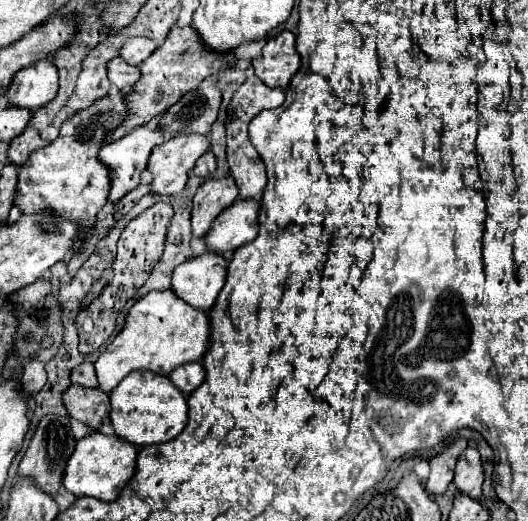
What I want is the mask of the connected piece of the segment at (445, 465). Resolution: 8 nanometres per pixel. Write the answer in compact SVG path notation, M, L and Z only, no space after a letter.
M458 437L454 443L450 443L442 453L438 453L432 461L430 461L430 467L432 467L432 473L430 473L430 479L426 483L426 491L432 493L432 495L442 495L446 493L448 485L452 483L454 479L454 467L458 463L458 457L460 453L468 447L466 439Z

